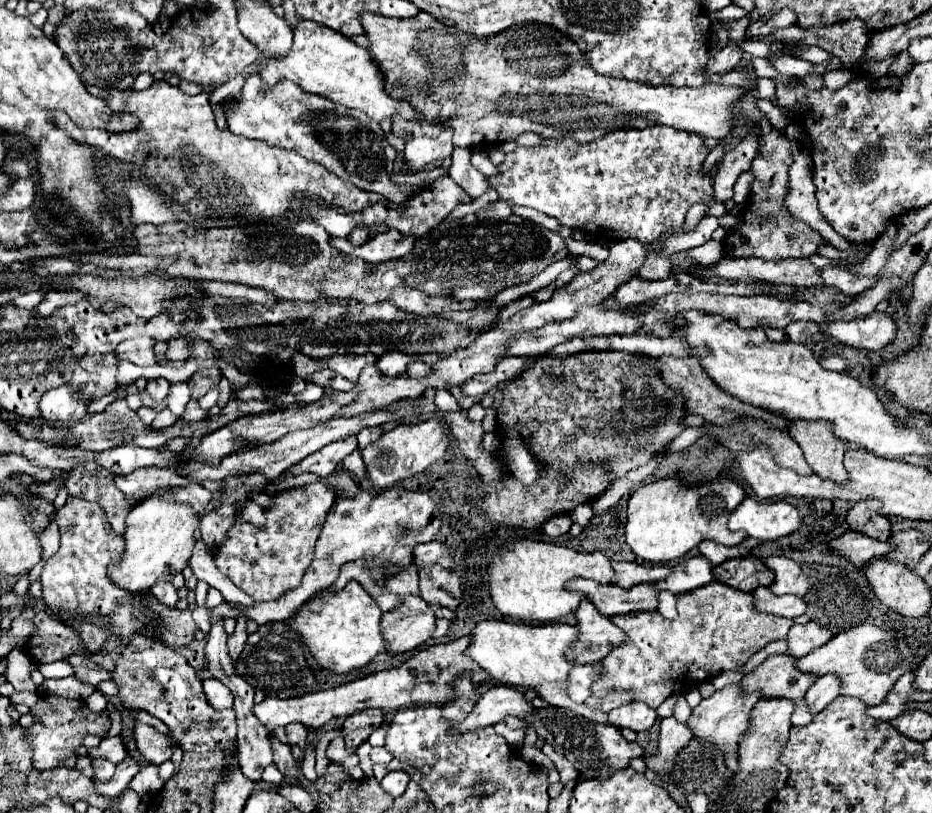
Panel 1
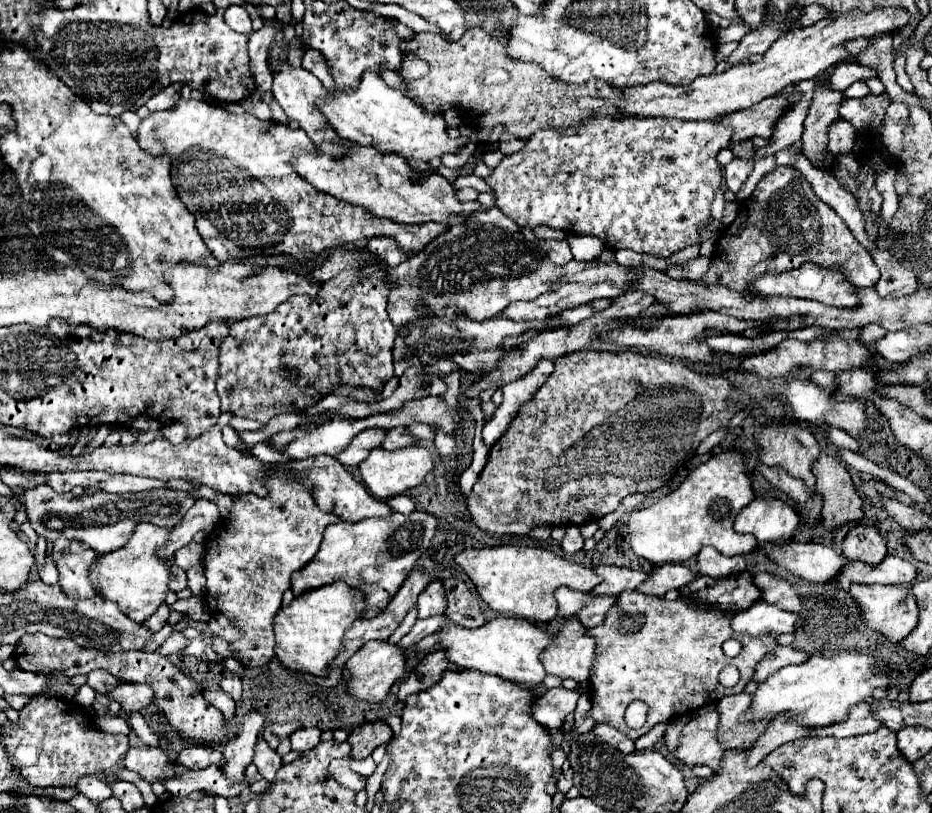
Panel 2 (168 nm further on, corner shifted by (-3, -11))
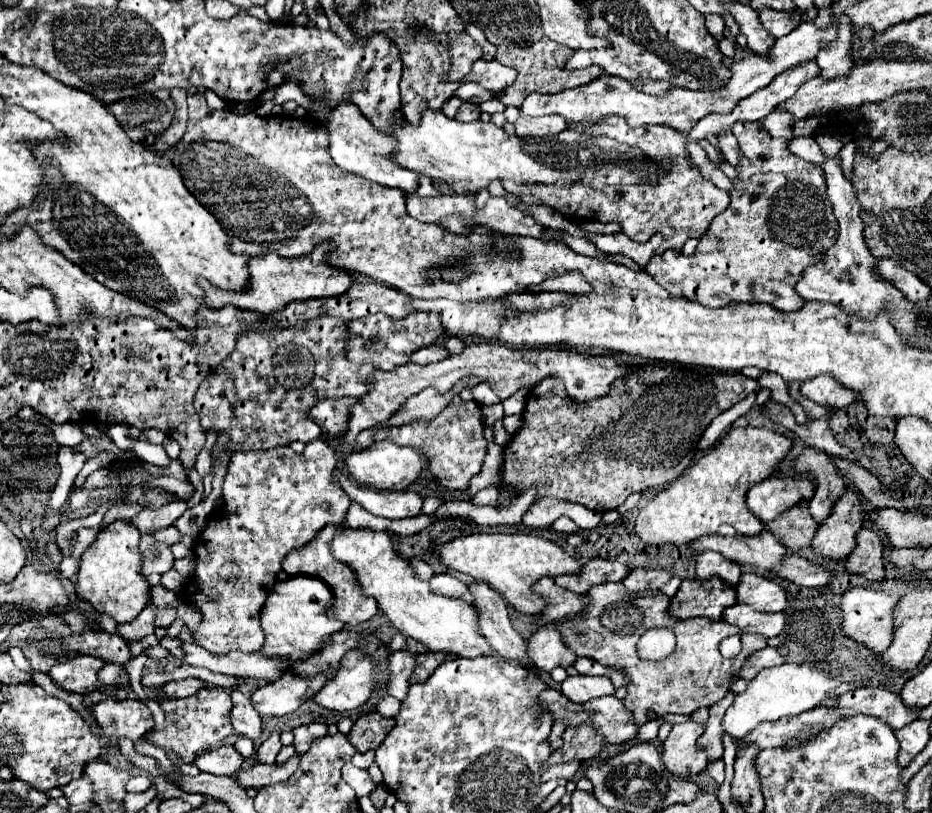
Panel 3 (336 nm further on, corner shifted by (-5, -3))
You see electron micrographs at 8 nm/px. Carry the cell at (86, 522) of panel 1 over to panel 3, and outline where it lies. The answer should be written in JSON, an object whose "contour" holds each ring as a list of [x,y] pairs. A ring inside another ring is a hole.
{"contour":[[[63,558],[63,562],[61,562],[61,574],[65,576],[65,578],[69,578],[69,580],[75,580],[75,576],[77,576],[77,560],[75,558]]]}

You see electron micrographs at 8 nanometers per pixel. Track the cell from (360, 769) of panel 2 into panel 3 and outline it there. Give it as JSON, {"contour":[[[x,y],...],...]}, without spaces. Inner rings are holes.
{"contour":[[[371,750],[371,752],[365,752],[365,754],[357,752],[351,762],[353,762],[357,768],[365,768],[365,770],[367,770],[367,768],[375,762],[375,752],[373,752],[373,750]]]}

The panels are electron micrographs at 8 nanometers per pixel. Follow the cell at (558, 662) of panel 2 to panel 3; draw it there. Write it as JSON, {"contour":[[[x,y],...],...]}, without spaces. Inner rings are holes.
{"contour":[[[547,624],[539,628],[527,640],[527,654],[537,664],[539,670],[551,672],[555,666],[569,668],[575,662],[575,654],[561,642],[561,634],[555,630],[557,624]]]}

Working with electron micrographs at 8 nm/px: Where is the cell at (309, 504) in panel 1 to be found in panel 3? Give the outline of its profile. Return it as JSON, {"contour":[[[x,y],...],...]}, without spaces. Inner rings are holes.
{"contour":[[[321,438],[309,442],[303,454],[295,454],[291,448],[271,448],[263,454],[235,452],[229,460],[229,472],[223,484],[223,510],[219,516],[211,516],[205,530],[197,536],[193,546],[195,574],[185,584],[185,598],[199,614],[201,624],[197,628],[195,642],[213,654],[227,654],[239,650],[253,654],[263,648],[263,630],[259,624],[259,612],[275,584],[277,572],[281,572],[281,560],[291,552],[311,542],[315,534],[329,522],[343,522],[351,504],[343,488],[333,484],[333,470],[337,458],[333,448]]]}

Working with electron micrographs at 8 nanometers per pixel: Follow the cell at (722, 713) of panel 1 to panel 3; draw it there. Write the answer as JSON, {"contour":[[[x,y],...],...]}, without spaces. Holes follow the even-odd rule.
{"contour":[[[687,720],[675,724],[667,740],[663,742],[663,764],[675,776],[695,776],[705,770],[707,754],[697,748],[697,738],[703,734],[705,726]]]}

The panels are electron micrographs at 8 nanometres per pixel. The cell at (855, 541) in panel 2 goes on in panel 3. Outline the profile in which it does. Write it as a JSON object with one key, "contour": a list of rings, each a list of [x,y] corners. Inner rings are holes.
{"contour":[[[861,528],[857,534],[857,546],[845,560],[845,570],[849,574],[863,576],[867,582],[883,582],[883,544],[875,530]]]}

